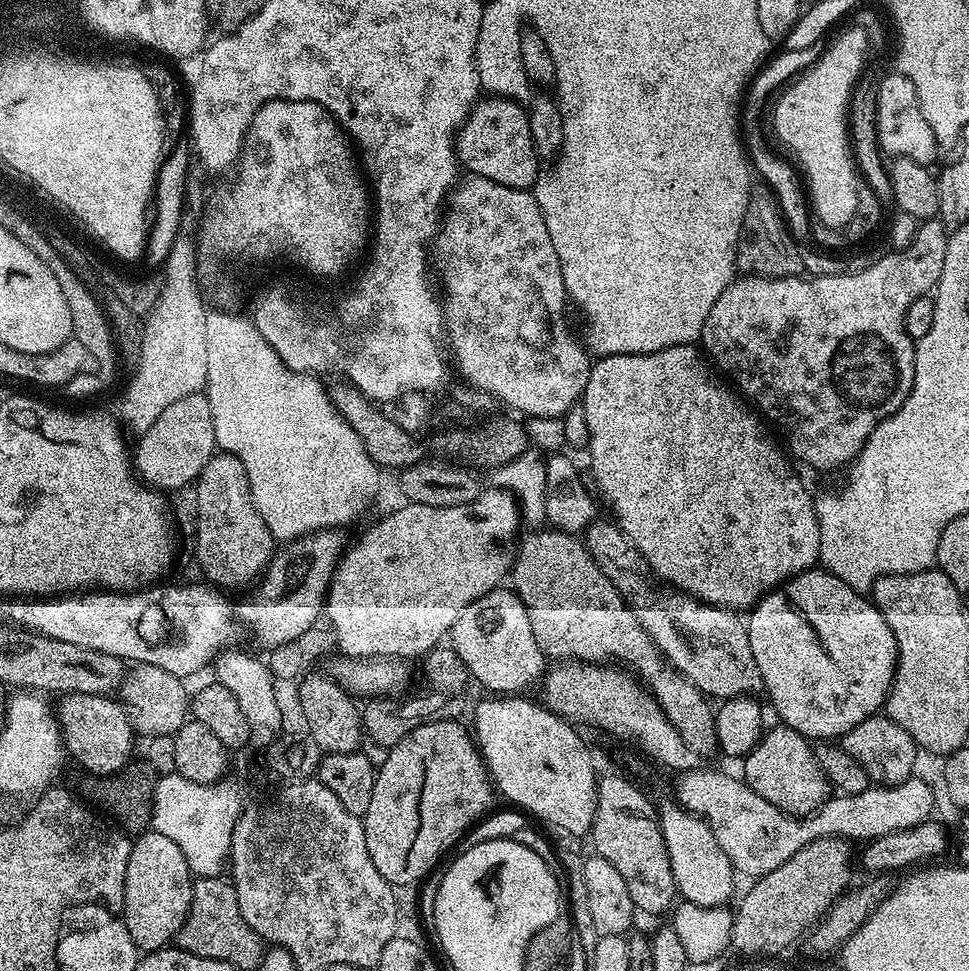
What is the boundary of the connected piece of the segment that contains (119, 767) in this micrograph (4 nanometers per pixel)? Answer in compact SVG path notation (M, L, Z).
M69 692L61 700L64 701L60 708L58 704L58 719L67 755L71 759L73 756L84 767L81 769L85 773L101 778L112 776L128 767L133 759L132 747L138 741L138 733L127 707L111 695L95 696Z

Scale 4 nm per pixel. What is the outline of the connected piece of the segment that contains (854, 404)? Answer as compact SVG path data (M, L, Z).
M933 218L923 221L917 227L910 246L889 251L889 256L883 257L881 255L869 269L862 270L861 273L846 272L834 276L809 275L807 278L803 275L774 278L773 276L744 274L733 279L732 283L726 286L726 290L722 290L722 294L718 294L718 302L714 302L710 314L706 314L706 322L700 331L699 343L702 345L707 359L721 373L724 371L729 376L727 379L759 409L763 419L768 422L773 420L776 423L777 429L775 428L775 431L779 433L782 440L782 435L784 435L785 441L783 440L783 443L786 445L787 451L797 461L800 459L802 463L809 464L810 467L817 468L820 472L832 472L835 468L842 467L841 469L843 469L845 466L851 465L852 461L856 459L856 455L862 450L862 446L870 438L872 431L906 402L914 382L914 358L916 357L915 343L910 338L910 334L906 334L906 326L904 325L906 310L910 306L910 302L914 302L920 296L929 295L935 289L942 274L942 266L946 262L946 246L949 235L950 233L944 228L943 222L939 218Z

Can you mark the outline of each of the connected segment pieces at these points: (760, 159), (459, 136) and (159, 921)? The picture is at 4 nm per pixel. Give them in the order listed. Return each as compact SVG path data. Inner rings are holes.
M819 43L801 49L790 49L785 47L776 56L773 55L752 77L746 95L742 100L742 136L746 141L747 151L750 153L750 164L755 175L763 183L771 188L776 196L776 201L780 203L780 213L784 216L784 221L788 224L788 231L797 242L804 242L808 236L808 216L810 220L810 204L806 199L806 188L802 183L802 176L791 163L787 164L780 156L775 156L770 149L764 145L764 132L760 129L760 115L769 111L770 105L779 100L782 93L800 79L808 69L813 68L818 62L822 51Z
M485 95L477 100L472 113L464 119L464 125L456 129L456 157L461 165L468 167L467 171L473 176L490 178L490 182L498 182L511 188L531 189L536 183L537 176L542 171L541 157L536 155L536 147L530 134L528 113L523 103L506 100L503 96Z
M145 830L132 840L130 862L126 862L122 919L141 953L157 952L175 941L176 933L188 917L193 883L192 870L173 839L153 830Z

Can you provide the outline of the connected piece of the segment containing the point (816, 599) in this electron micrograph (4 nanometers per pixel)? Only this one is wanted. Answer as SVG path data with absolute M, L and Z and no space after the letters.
M817 566L809 571L793 576L784 581L778 588L765 594L746 616L748 625L748 637L750 638L750 650L754 653L754 662L758 662L760 677L764 683L763 691L768 692L768 700L772 708L777 712L779 723L798 730L798 734L807 736L812 742L832 742L846 735L858 722L866 722L866 718L877 715L885 707L888 691L892 688L892 680L896 676L896 636L890 630L886 618L877 610L875 604L863 592L855 592L842 578L830 574L823 567Z

